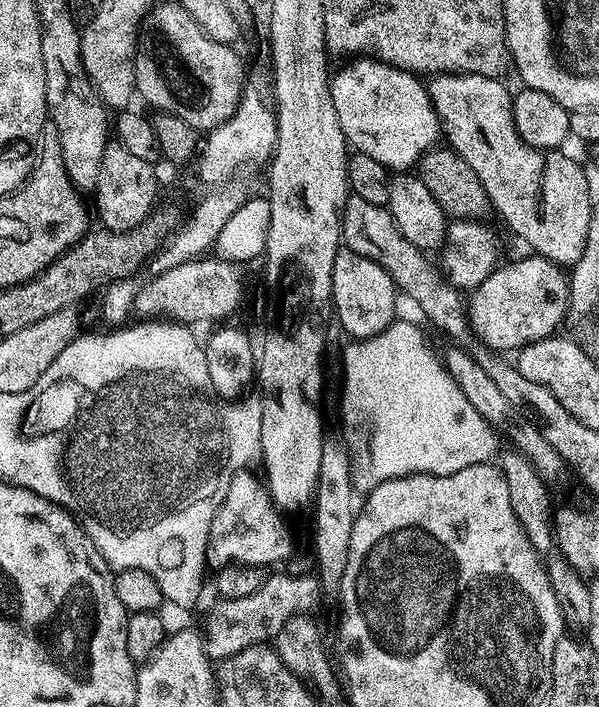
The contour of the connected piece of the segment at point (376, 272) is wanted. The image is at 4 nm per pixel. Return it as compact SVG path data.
M341 246L334 254L334 270L332 271L332 306L334 309L335 319L340 319L340 324L349 332L349 337L357 341L364 340L367 336L374 336L388 327L393 320L397 319L396 296L398 289L396 283L390 278L390 274L378 262L370 262L362 254L350 250L346 246Z

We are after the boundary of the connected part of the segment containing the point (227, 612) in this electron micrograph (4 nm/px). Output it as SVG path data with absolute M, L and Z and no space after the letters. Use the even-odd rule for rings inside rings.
M265 575L262 586L258 586L254 594L246 594L246 598L233 600L221 599L220 608L214 609L205 618L204 628L202 627L204 653L208 655L209 660L219 662L250 644L271 641L290 618L311 613L311 608L315 606L316 598L320 595L320 582L315 575Z

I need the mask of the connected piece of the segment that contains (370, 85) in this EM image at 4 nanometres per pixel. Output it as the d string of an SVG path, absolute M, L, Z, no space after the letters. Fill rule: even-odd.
M356 58L345 64L348 65L330 80L334 110L338 114L345 141L355 151L370 154L374 162L382 162L382 166L389 170L408 170L411 164L412 167L419 165L421 156L437 147L439 140L436 139L442 136L440 115L428 96L425 81L419 75L391 68L389 64L381 64L375 58Z

